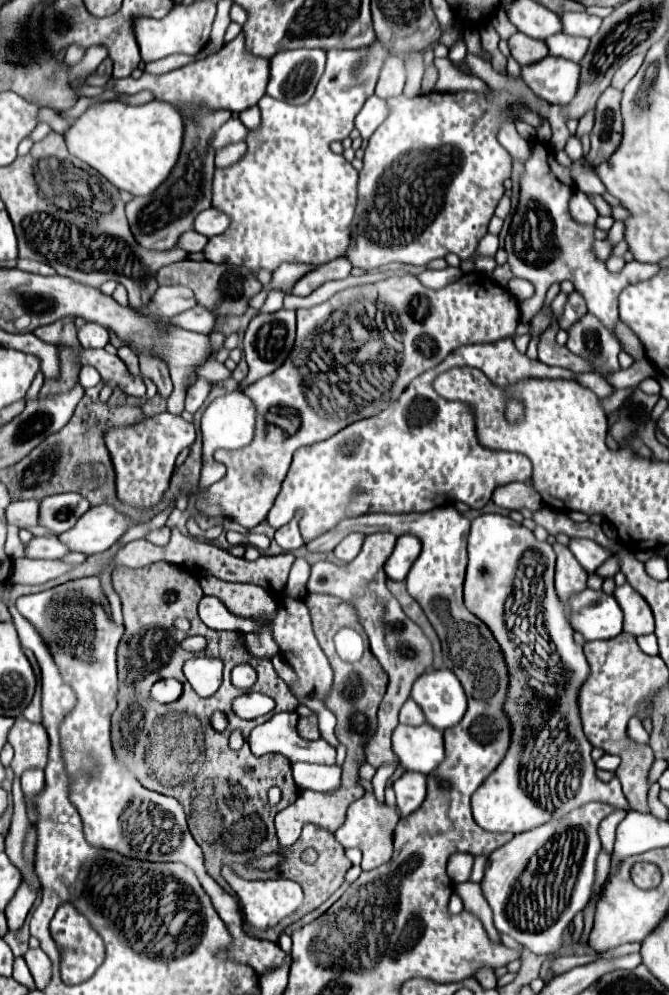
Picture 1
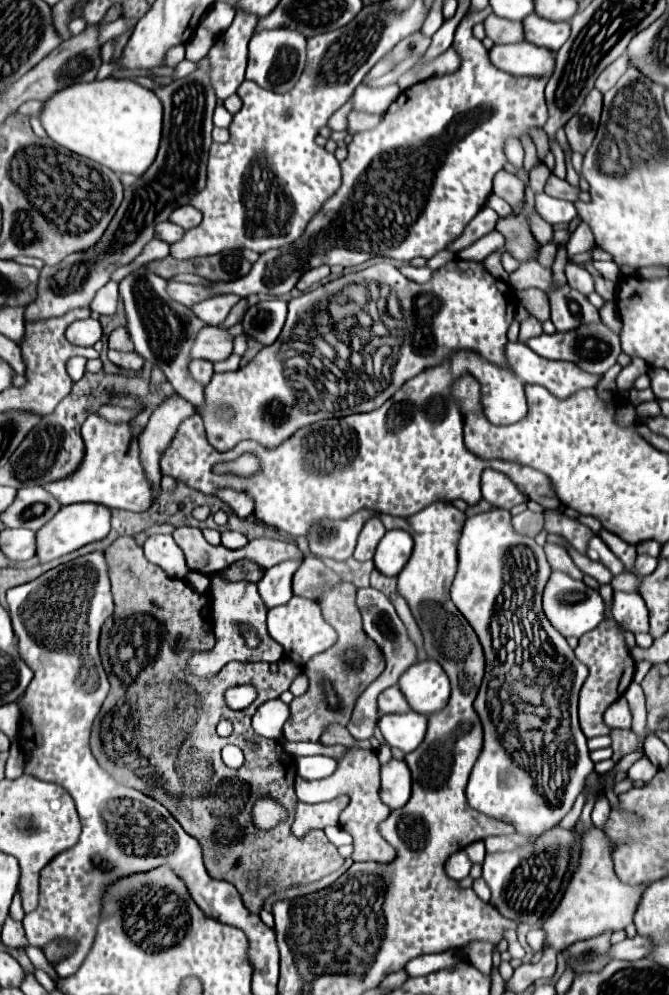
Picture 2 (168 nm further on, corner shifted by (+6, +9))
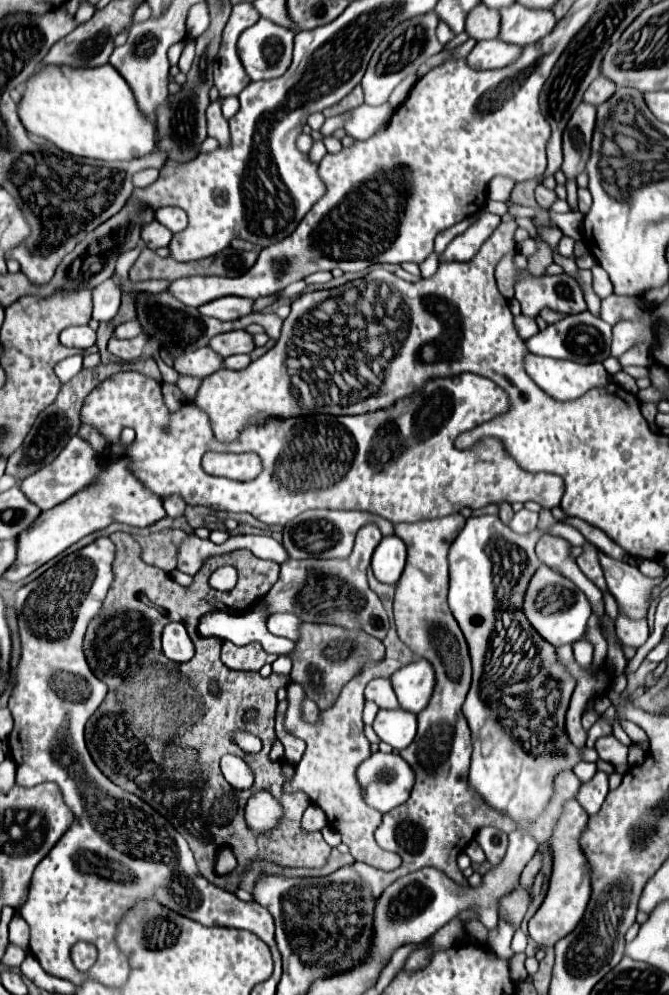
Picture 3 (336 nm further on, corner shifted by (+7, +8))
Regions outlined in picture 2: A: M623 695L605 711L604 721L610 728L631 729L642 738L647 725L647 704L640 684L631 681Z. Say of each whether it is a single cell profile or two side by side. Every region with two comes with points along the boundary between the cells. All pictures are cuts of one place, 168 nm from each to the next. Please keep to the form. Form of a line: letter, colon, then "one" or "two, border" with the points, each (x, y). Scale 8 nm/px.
A: two, border (624, 695), (631, 714), (630, 727)

